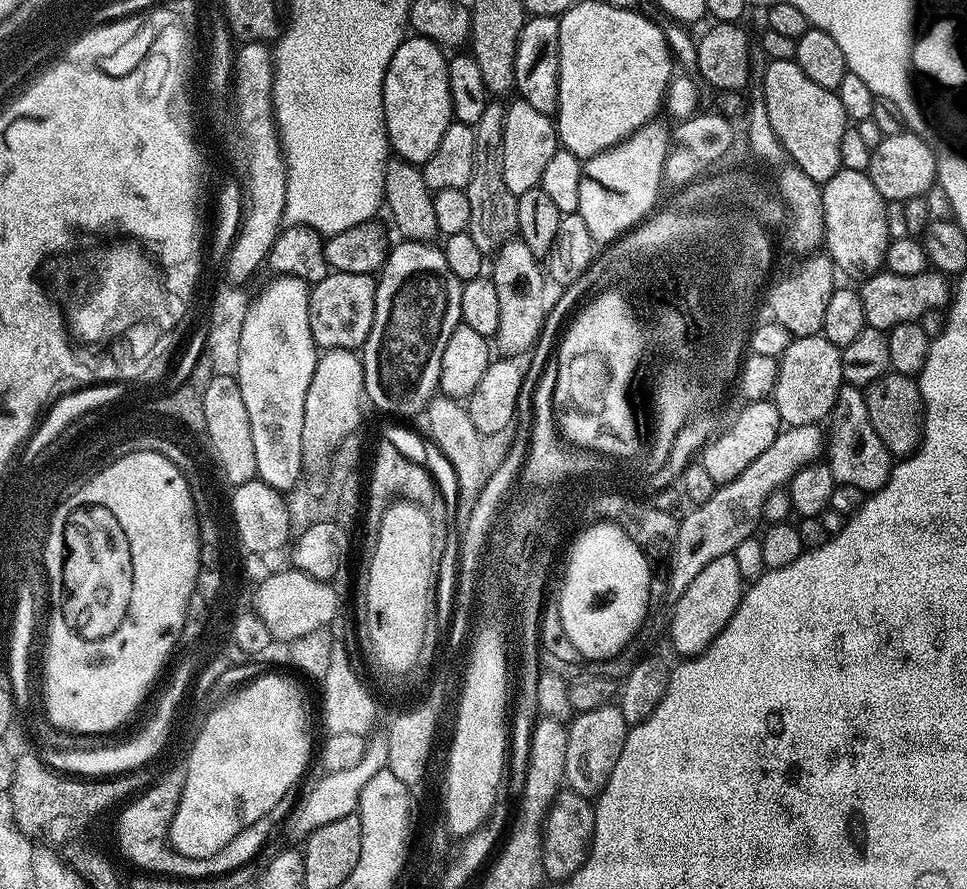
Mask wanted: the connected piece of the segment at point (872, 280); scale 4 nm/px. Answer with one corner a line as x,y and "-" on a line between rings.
877,270
863,277
864,285
859,285
858,291
862,300
862,310
864,311
865,325
877,328
882,333
887,333
889,329
898,326
899,323
910,323
919,321
922,314
931,308
943,309
950,300
950,284
947,284
945,273
929,270
922,274
894,274
887,270

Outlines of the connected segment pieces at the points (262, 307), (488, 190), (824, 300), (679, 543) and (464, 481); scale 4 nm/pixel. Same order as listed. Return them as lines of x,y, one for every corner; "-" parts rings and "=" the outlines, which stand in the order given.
293,276
272,278
272,281
264,288
260,297
251,301
246,320
242,327
241,349
239,351
238,370
236,381
240,383
242,390
242,402
246,402
246,414
250,414
250,434
254,438
254,462
256,463
256,474
265,484
276,488
279,492
288,494
290,490
301,483
304,471
302,470
302,412
306,410
306,390
310,390
310,378
314,378
314,366
318,359
318,349
314,338
310,334
310,314
308,313
308,294
310,285
304,280
298,280
=
491,99
475,130
474,174
465,188
470,203
470,220
467,232
486,254
495,253
499,246
517,233
517,200
506,187
502,177
502,133
505,125
505,103
=
808,254
789,276
781,280
773,279
767,285
768,308
772,311
771,319
783,326
792,335
815,336
824,327
826,305
830,303
830,294
837,288
838,269
827,254
=
820,424
785,427
776,435
774,442
770,442
770,447
758,454
758,458
754,458
754,462
750,462
742,474
738,474
738,478
719,485
713,496
695,505
691,509
693,512
684,521
679,521
676,541
667,565
669,601
675,602
686,586
694,582
695,576
710,566
710,562
714,562
714,558
733,555
737,551
735,548
742,547
752,535
757,535
766,498
770,498
772,492
783,489
800,469
813,463
819,457
816,456
819,452
821,455
825,444
=
443,394
433,396
426,409
427,416
427,439
436,444
438,450
450,460
450,465
457,474
458,512
461,517
467,518
474,510
475,503
478,502
490,473
488,448
484,445
487,444
486,438
478,430
478,426
470,422
467,407
459,400
451,400
449,396

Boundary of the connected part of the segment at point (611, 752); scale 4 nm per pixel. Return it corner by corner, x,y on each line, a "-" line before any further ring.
617,703
603,704
577,713
568,724
564,779
565,785
583,796
594,798
604,789
610,773
621,757
630,725

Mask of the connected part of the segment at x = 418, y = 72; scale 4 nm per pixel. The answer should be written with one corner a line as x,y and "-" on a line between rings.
409,35
394,50
390,66
386,70
382,98
384,121
388,131
388,143
397,157
408,163
422,166
438,150
442,134
452,123
448,60
445,49
424,36

